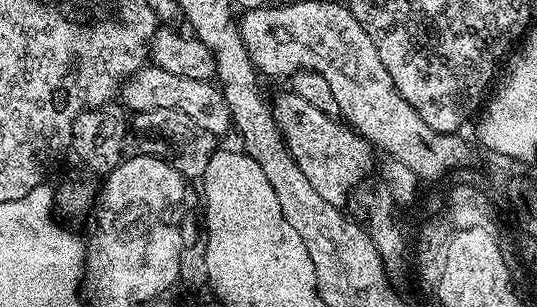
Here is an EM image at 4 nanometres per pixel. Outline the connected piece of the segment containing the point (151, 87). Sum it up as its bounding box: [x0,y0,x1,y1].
[121,65,233,137]

